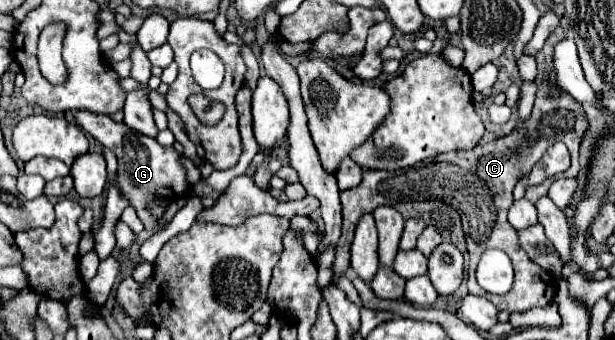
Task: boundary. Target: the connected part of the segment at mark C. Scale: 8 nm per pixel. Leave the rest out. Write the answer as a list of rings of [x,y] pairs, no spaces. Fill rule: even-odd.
[[[552,33],[544,47],[534,55],[538,63],[538,75],[536,75],[536,101],[532,107],[530,117],[524,121],[522,127],[514,129],[506,137],[498,137],[488,143],[480,143],[470,151],[456,151],[456,153],[444,153],[432,159],[424,159],[408,169],[398,171],[366,171],[364,181],[356,189],[348,189],[340,193],[342,205],[344,205],[344,225],[342,225],[342,237],[336,247],[336,261],[334,261],[334,273],[344,273],[350,267],[350,245],[354,239],[354,229],[362,215],[374,211],[378,205],[396,205],[402,201],[426,201],[426,199],[444,199],[444,203],[452,205],[460,217],[464,227],[464,237],[470,253],[470,271],[468,271],[468,291],[472,295],[480,295],[480,287],[474,279],[474,269],[478,265],[480,255],[490,249],[498,247],[502,249],[514,263],[516,269],[516,281],[508,295],[490,295],[488,299],[500,309],[500,311],[528,311],[534,307],[546,307],[552,303],[558,287],[558,279],[540,269],[536,263],[528,261],[528,255],[516,245],[516,229],[508,223],[506,215],[514,201],[512,191],[514,185],[532,169],[532,165],[538,163],[538,159],[544,155],[548,145],[562,141],[570,149],[572,155],[572,167],[566,171],[548,178],[542,185],[532,187],[526,191],[526,199],[536,203],[540,197],[548,193],[548,187],[556,179],[576,179],[579,174],[579,149],[582,137],[586,129],[590,127],[586,113],[582,111],[582,105],[572,99],[568,91],[564,91],[556,81],[556,69],[554,69],[554,45],[560,41],[556,33]],[[552,91],[558,91],[558,97],[552,97]]]

